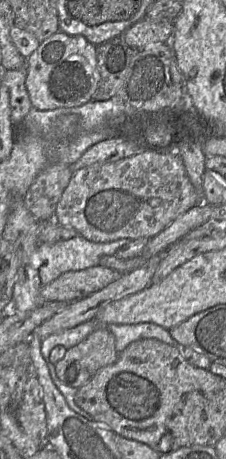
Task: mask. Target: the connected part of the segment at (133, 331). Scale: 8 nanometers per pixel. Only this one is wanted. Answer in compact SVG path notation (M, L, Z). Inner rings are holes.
M154 323L110 324L107 328L115 336L115 349L118 354L131 342L144 338L154 338L171 346L179 345L169 330Z

